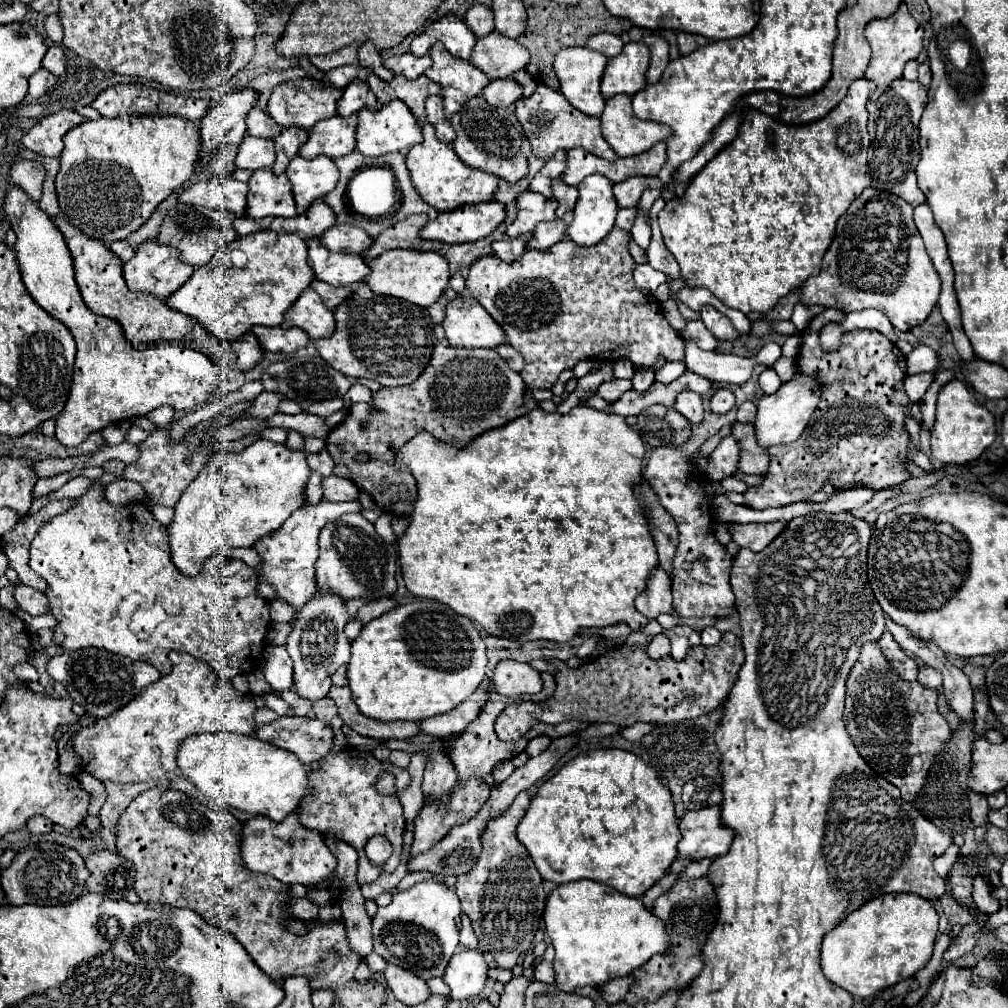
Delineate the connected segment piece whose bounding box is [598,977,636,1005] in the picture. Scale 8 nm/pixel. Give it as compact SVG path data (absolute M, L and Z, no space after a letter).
M622 977L622 979L614 979L614 981L610 981L610 983L602 985L602 987L598 987L598 991L600 991L600 995L606 999L606 1003L614 1005L614 1003L624 1001L626 993L630 991L630 987L632 987L634 983L636 983L636 979L632 979L632 977Z

